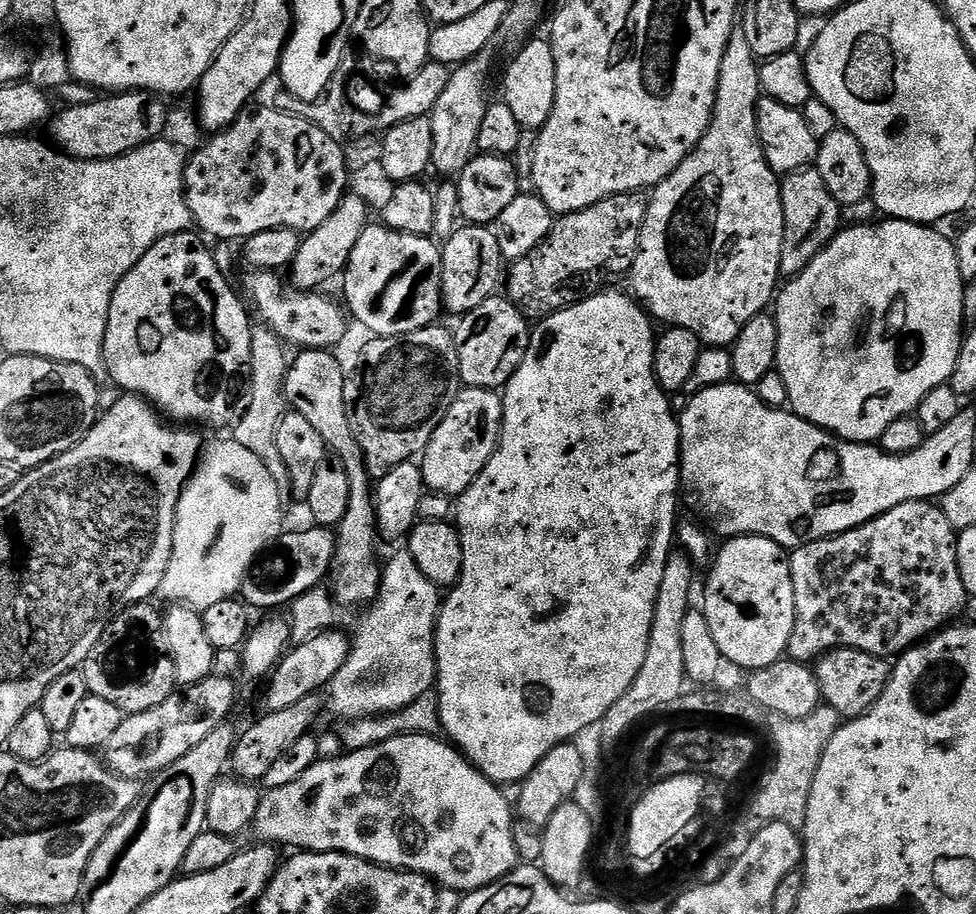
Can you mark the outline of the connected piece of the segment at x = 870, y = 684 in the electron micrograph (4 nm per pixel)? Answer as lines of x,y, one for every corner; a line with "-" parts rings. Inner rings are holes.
836,648
815,661
814,671
820,687
820,699
833,708
845,721
856,720
869,712
882,698
888,680
892,677
892,664
883,656
866,654
853,648

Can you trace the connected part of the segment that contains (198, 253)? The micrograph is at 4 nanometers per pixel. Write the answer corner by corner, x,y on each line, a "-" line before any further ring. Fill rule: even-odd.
189,230
178,234
170,234
166,238
154,242
154,246
150,246
150,250
146,250
146,254
138,262
138,266
134,266
134,270
130,270
130,274
126,274
126,278
122,278
122,282
116,284
110,298
110,318
106,322
104,368
108,372
109,381
115,387
125,393
139,396
142,400
147,400
160,413
161,417
172,422
183,422
188,426
213,424
214,427
220,428
224,423
227,422
228,424
233,419
232,403
235,402
240,387
242,389
245,387
246,377
249,375
251,366
251,328
254,320
246,307
245,301
242,299
241,293
237,289
235,292
228,285
228,280
224,277
219,262
212,257
212,252
204,245
203,239
205,240
203,235

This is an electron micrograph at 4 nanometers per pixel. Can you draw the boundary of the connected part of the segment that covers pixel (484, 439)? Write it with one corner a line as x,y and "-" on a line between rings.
461,387
456,401
438,422
430,442
418,463
427,491
458,498
482,474
486,462
494,454
500,441
500,427
504,421
504,402
499,391
490,388

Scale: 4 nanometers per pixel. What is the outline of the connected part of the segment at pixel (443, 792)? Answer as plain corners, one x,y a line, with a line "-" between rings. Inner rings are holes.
400,736
390,738
378,745
370,745
368,749
360,749
357,752
345,751
341,755
334,757
333,760
317,759
316,763
310,766
310,770
306,770
306,774
302,774
302,778
294,778
294,782
290,782
287,786
267,789
261,795
260,805
256,811
254,833
256,832
257,837
255,839
273,846
289,844
292,850
302,852
341,852
347,856
357,856
368,860
372,864
383,864
385,868
421,872
423,876
428,877
437,885
461,894
485,888
487,884
500,880
507,872
517,867
518,857
512,833
514,809
503,798
501,789
492,781
487,780
473,764
468,763
464,759
464,753
453,747
451,743
436,736

